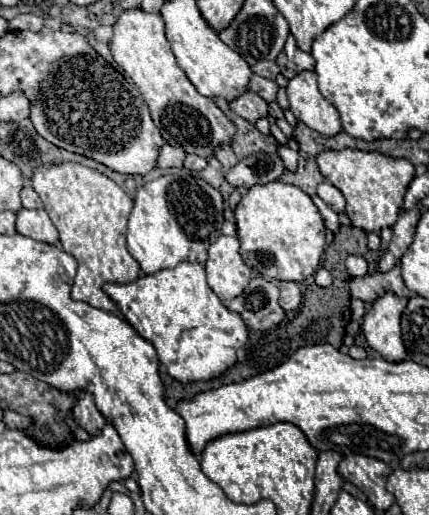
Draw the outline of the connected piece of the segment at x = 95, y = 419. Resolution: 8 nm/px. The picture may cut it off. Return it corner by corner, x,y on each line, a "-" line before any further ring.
83,393
79,395
75,407
73,407
73,417
75,421
91,435
99,435
101,429
105,427
105,417
99,413
99,409
95,407
95,401
93,401
93,395
91,393

